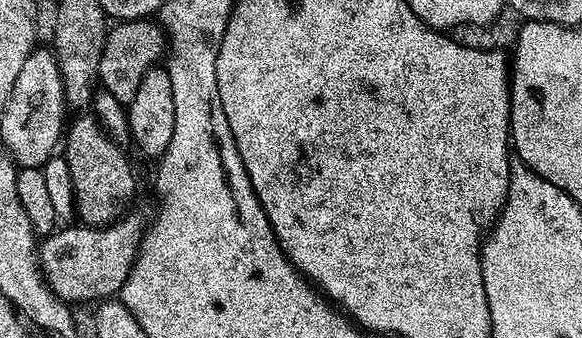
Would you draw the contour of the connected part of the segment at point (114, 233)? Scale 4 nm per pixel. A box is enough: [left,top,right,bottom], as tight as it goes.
[40,215,144,306]

